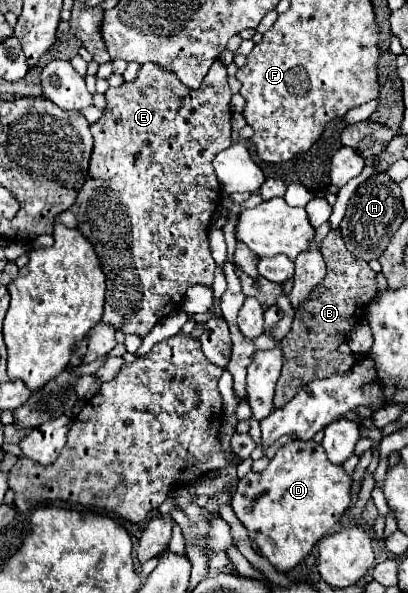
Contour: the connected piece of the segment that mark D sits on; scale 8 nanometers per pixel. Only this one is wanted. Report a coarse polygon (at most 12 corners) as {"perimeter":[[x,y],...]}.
{"perimeter":[[291,440],[231,506],[279,572],[345,514],[353,478]]}

